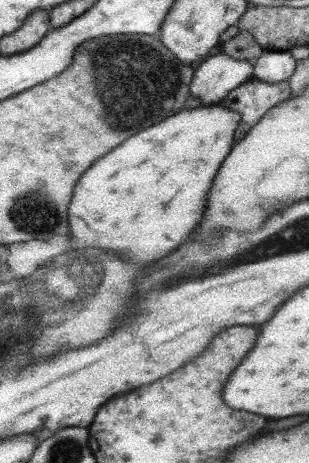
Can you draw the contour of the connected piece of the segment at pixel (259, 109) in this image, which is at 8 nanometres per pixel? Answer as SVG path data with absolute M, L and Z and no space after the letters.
M253 77L231 90L219 104L240 115L235 128L234 143L239 141L269 108L284 102L292 93L288 79L270 84Z

